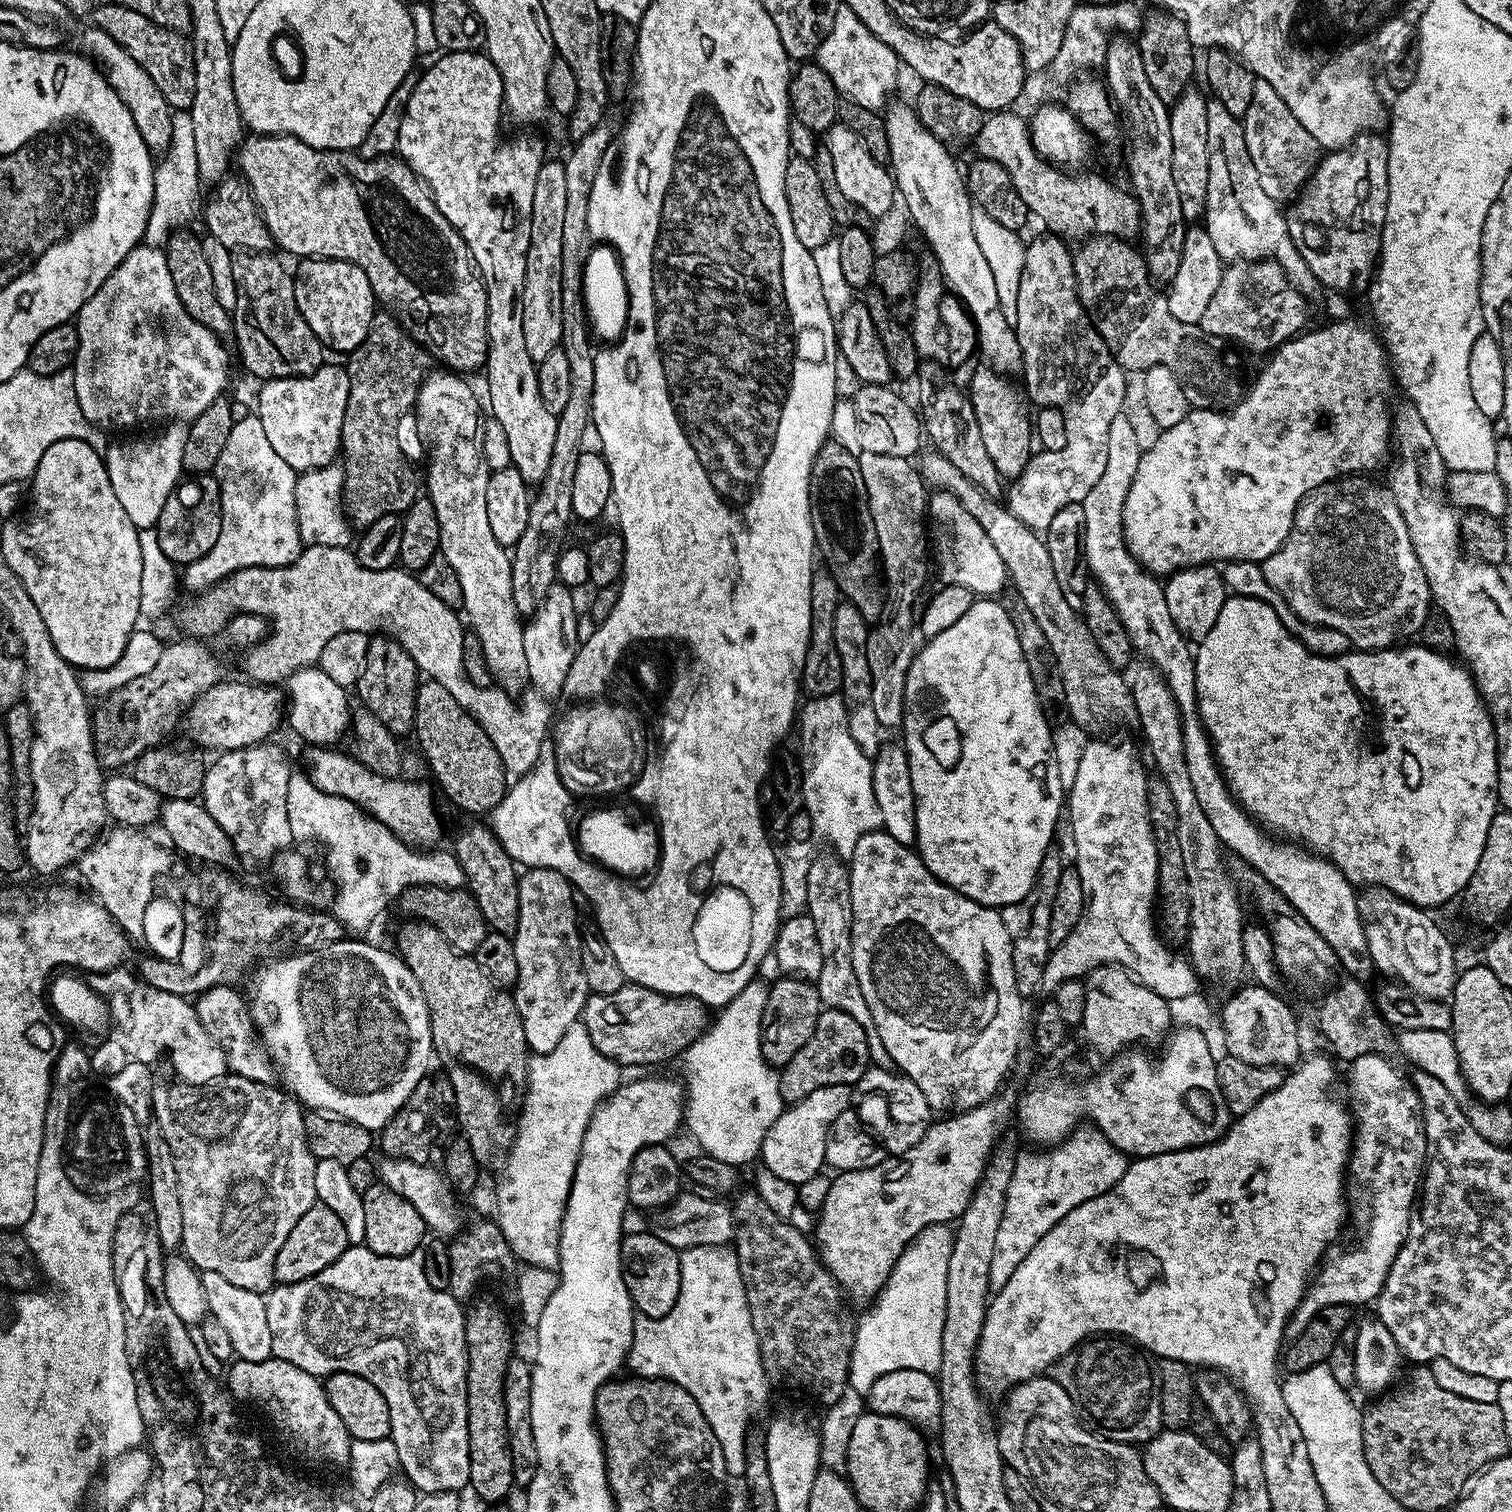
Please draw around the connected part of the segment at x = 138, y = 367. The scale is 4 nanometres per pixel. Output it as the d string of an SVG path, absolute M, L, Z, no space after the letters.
M138 246L130 250L128 257L82 306L74 323L78 334L76 359L70 369L74 394L78 394L82 414L86 414L88 421L105 433L113 434L135 424L144 424L155 414L156 408L180 408L195 392L196 412L206 410L210 402L225 395L224 387L228 384L225 341L186 314L186 306L182 306L174 290L168 257L159 247Z

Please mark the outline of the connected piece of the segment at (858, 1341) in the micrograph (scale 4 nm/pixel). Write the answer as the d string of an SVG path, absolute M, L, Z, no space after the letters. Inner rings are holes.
M935 1224L922 1230L904 1248L870 1311L854 1328L848 1383L866 1396L874 1382L895 1370L922 1370L937 1375L941 1366L942 1327L945 1326L946 1274L953 1246L953 1229Z

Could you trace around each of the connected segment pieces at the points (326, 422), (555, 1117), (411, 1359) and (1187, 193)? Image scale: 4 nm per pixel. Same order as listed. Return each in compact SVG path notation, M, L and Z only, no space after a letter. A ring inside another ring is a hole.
M325 362L309 376L266 380L259 385L255 415L259 416L266 438L274 451L297 474L325 468L341 455L342 422L350 398L350 378L343 363Z
M583 1022L575 1025L575 1036L576 1061L572 1068L566 1061L559 1060L560 1048L529 1059L516 1136L506 1153L504 1173L496 1188L496 1224L517 1261L530 1267L555 1269L559 1265L560 1220L588 1123L598 1105L622 1083L621 1065L595 1048Z
M349 1246L349 1247L348 1247L348 1248L347 1248L347 1249L346 1249L346 1251L344 1251L344 1253L342 1253L342 1254L341 1254L341 1255L340 1255L340 1256L339 1256L339 1258L338 1258L338 1259L336 1259L336 1261L335 1261L335 1262L334 1262L334 1263L333 1263L333 1264L331 1264L331 1265L330 1265L330 1266L326 1266L326 1270L318 1270L318 1274L314 1274L314 1275L313 1275L313 1276L311 1276L311 1277L310 1277L310 1278L306 1278L306 1279L305 1279L305 1280L303 1280L303 1281L302 1281L302 1282L294 1282L294 1283L293 1283L293 1284L276 1284L276 1285L275 1285L275 1287L273 1287L273 1288L272 1288L272 1289L271 1289L271 1291L269 1291L269 1292L268 1292L268 1293L267 1293L267 1296L266 1296L266 1299L265 1299L265 1302L264 1302L264 1305L265 1305L265 1306L266 1306L266 1323L267 1323L267 1324L268 1324L268 1325L270 1325L270 1338L271 1338L271 1339L272 1339L272 1354L273 1354L273 1357L275 1357L275 1359L277 1359L277 1360L285 1360L285 1361L286 1361L286 1362L290 1362L290 1363L291 1363L291 1364L293 1364L293 1365L294 1365L294 1366L298 1366L298 1370L306 1370L306 1374L310 1374L310 1375L311 1375L311 1376L314 1376L314 1377L317 1377L317 1378L327 1378L327 1377L329 1377L329 1376L333 1376L333 1375L334 1375L334 1374L335 1374L335 1373L336 1373L336 1372L345 1372L345 1373L346 1373L346 1374L358 1374L358 1375L359 1375L359 1376L361 1376L361 1377L362 1377L362 1378L366 1378L366 1382L374 1382L374 1386L378 1386L378 1391L379 1391L379 1392L380 1392L380 1393L382 1393L382 1398L386 1398L386 1406L390 1406L390 1430L391 1430L391 1431L392 1431L392 1434L391 1434L391 1437L390 1437L390 1439L391 1439L391 1440L392 1440L392 1442L393 1442L393 1444L394 1444L394 1446L396 1446L396 1447L397 1447L397 1462L398 1462L398 1464L399 1464L399 1471L400 1471L400 1472L401 1472L401 1473L403 1473L403 1475L404 1475L404 1476L405 1476L405 1477L406 1477L406 1478L407 1478L407 1480L408 1480L408 1482L409 1482L409 1483L410 1483L410 1484L411 1484L411 1485L412 1485L412 1487L413 1487L413 1488L415 1488L415 1489L416 1489L416 1490L417 1490L417 1491L418 1491L418 1492L419 1492L419 1493L422 1493L422 1494L426 1494L426 1493L440 1493L440 1492L460 1492L460 1491L462 1491L462 1490L461 1490L461 1489L462 1489L462 1488L463 1488L463 1487L464 1487L464 1488L466 1488L466 1487L467 1487L467 1486L468 1486L468 1485L469 1485L469 1483L468 1483L468 1479L469 1479L469 1478L470 1478L470 1438L469 1438L469 1437L468 1437L468 1395L467 1395L467 1394L466 1394L466 1382L467 1382L467 1381L468 1381L468 1351L467 1351L467 1350L466 1350L466 1340L465 1340L465 1338L464 1338L464 1322L465 1322L465 1319L466 1319L466 1312L463 1312L463 1310L462 1310L462 1309L460 1309L460 1308L463 1308L463 1307L462 1307L462 1304L461 1304L461 1301L459 1301L459 1300L457 1300L457 1299L456 1299L456 1297L455 1297L455 1296L453 1296L453 1295L452 1295L452 1293L451 1293L451 1291L448 1291L448 1290L447 1290L447 1291L440 1291L440 1290L438 1290L438 1289L434 1289L434 1287L432 1287L432 1286L430 1286L430 1284L429 1284L429 1282L426 1282L426 1275L425 1275L425 1274L423 1274L423 1258L424 1258L424 1254L423 1254L423 1251L420 1251L420 1250L417 1250L417 1251L415 1251L415 1252L411 1252L411 1253L410 1253L410 1254L406 1254L406 1255L405 1255L405 1256L383 1256L383 1255L382 1255L382 1254L374 1254L374 1253L373 1253L373 1252L371 1252L371 1251L370 1251L370 1250L369 1250L369 1248L367 1248L367 1247L366 1247L366 1246Z
M1189 90L1182 93L1170 108L1170 142L1172 143L1174 186L1178 186L1182 214L1185 221L1188 222L1196 222L1203 217L1208 183L1210 182L1210 146L1206 138L1206 110L1208 109L1209 97L1203 91L1201 92Z

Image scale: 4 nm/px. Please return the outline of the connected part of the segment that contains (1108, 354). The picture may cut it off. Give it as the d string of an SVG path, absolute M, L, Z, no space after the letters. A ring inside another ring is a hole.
M1043 234L1044 236L1036 236L1032 241L1028 240L1025 247L1025 264L1022 266L1021 282L1018 287L1017 312L1014 317L1014 327L1016 329L1016 337L1018 338L1018 346L1020 347L1020 359L1022 361L1022 377L1028 386L1026 396L1029 401L1040 408L1057 408L1059 412L1066 418L1066 446L1058 450L1037 451L1032 456L1029 464L1019 477L1013 479L1006 488L1006 507L1013 516L1017 516L1022 522L1026 522L1026 526L1033 528L1035 532L1047 533L1050 522L1054 522L1054 514L1058 514L1058 510L1062 510L1062 506L1070 506L1071 504L1083 504L1086 494L1090 494L1090 490L1094 490L1094 482L1098 482L1098 478L1102 478L1102 470L1106 470L1106 444L1110 439L1110 422L1114 422L1114 418L1121 415L1125 411L1124 395L1128 392L1128 380L1120 363L1116 361L1113 349L1110 347L1109 341L1105 339L1094 325L1088 321L1085 305L1080 299L1078 285L1076 283L1076 265L1074 263L1073 253L1068 252L1068 248L1063 239L1055 234Z

